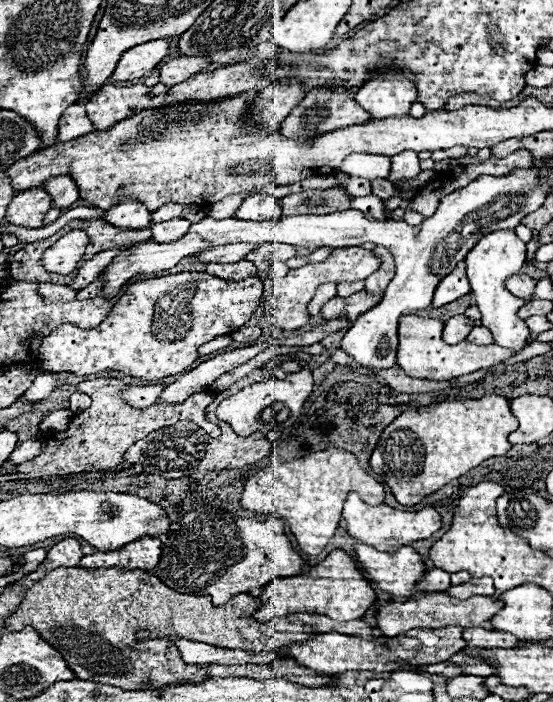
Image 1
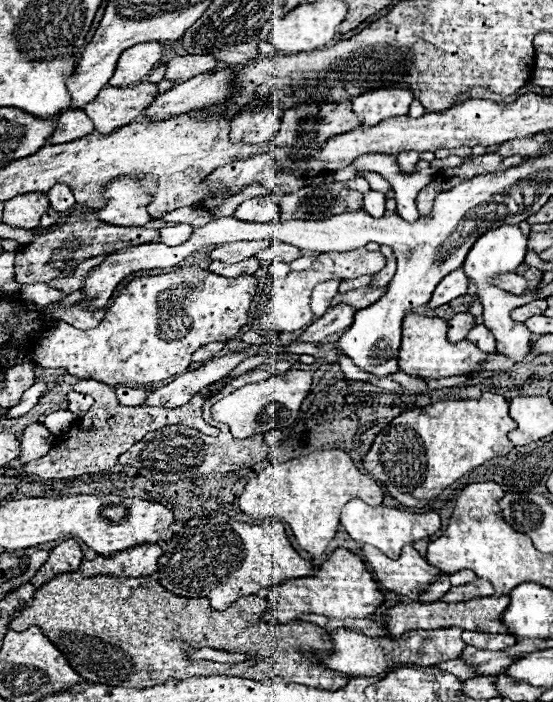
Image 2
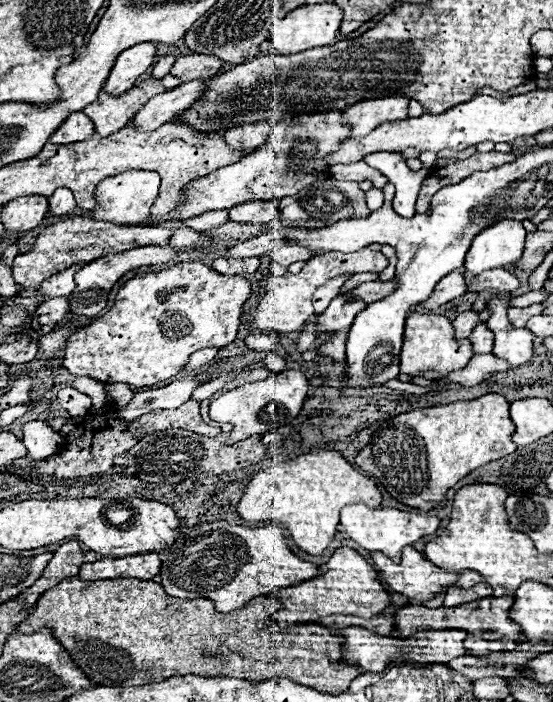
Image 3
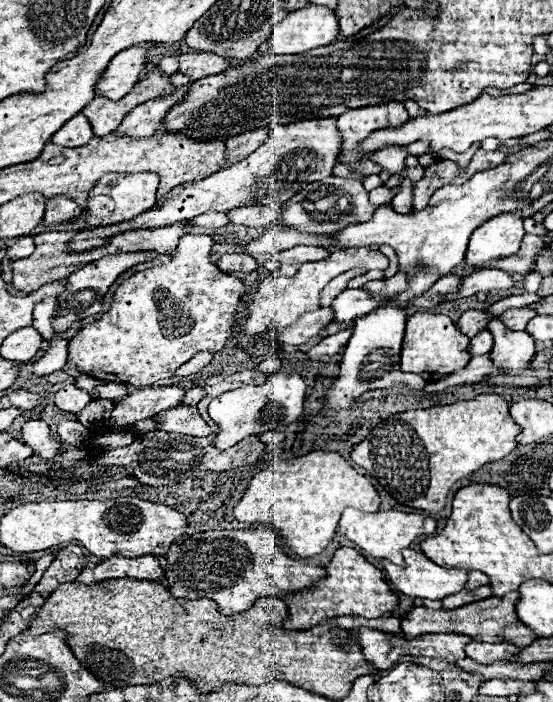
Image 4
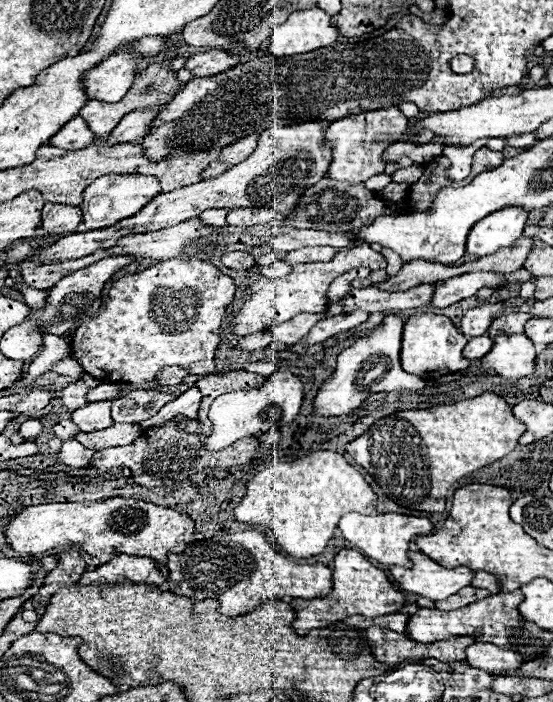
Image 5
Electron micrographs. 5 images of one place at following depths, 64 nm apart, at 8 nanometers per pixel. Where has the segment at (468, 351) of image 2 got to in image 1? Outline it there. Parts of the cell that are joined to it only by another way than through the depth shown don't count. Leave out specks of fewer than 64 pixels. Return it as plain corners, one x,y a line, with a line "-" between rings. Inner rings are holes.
406,314
400,318
400,344
398,344
398,354
396,354
396,364
412,378
422,378
422,380
452,380
462,374
470,374
482,368
492,368
506,358
510,358
514,352
502,348
502,346
476,346
468,340
450,346
442,342
442,330
444,322
436,318
422,318
414,314

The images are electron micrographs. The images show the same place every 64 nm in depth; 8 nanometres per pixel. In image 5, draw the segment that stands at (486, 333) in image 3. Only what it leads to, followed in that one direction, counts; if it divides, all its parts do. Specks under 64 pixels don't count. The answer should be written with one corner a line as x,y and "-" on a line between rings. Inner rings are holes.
484,334
484,336
480,336
480,338
470,338
468,344
464,346
462,354
464,354
468,360
478,360
478,358
486,356
486,354
490,352
490,348
492,348
492,340

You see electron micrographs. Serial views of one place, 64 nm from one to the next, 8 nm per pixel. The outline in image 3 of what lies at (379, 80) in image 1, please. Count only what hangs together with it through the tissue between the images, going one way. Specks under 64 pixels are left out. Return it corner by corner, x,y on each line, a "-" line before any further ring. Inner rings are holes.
390,96
368,102
358,102
344,112
344,122
352,128
350,136
364,136
384,122
408,118
408,98

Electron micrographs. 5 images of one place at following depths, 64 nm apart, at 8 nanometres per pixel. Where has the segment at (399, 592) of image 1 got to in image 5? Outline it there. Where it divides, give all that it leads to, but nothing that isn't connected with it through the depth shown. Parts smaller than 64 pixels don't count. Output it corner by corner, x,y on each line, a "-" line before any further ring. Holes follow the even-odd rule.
420,552
408,554
414,562
412,568
390,566
390,574
394,576
398,588
408,594
426,596
430,600
444,600
462,590
464,586
472,584
474,570
470,570
468,566
444,568

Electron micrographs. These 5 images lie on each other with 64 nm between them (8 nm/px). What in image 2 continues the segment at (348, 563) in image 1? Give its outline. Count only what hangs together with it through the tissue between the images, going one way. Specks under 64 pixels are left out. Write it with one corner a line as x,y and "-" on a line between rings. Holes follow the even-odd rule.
338,548
312,576
272,586
268,600
276,602
276,606
264,614
266,622
288,624
292,620
302,620
304,614
322,614
328,618
366,618
384,604
384,594
362,558
346,548

